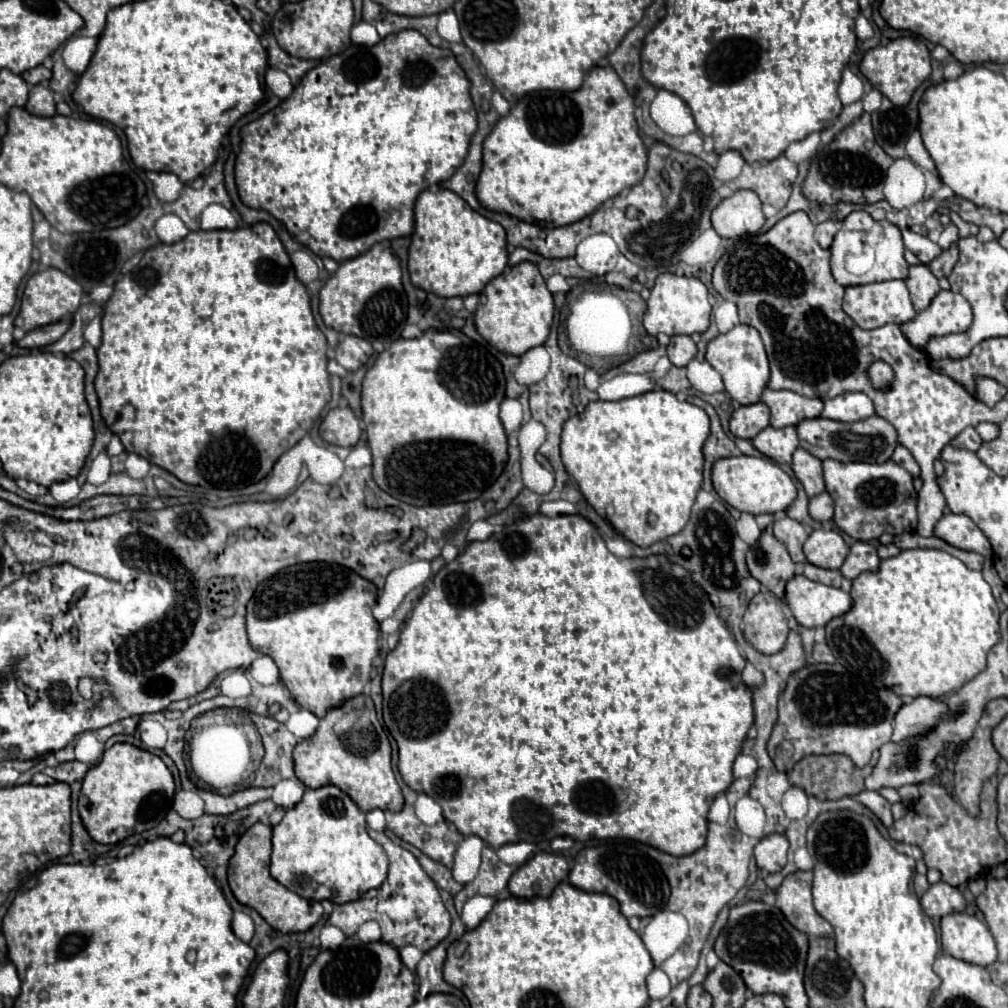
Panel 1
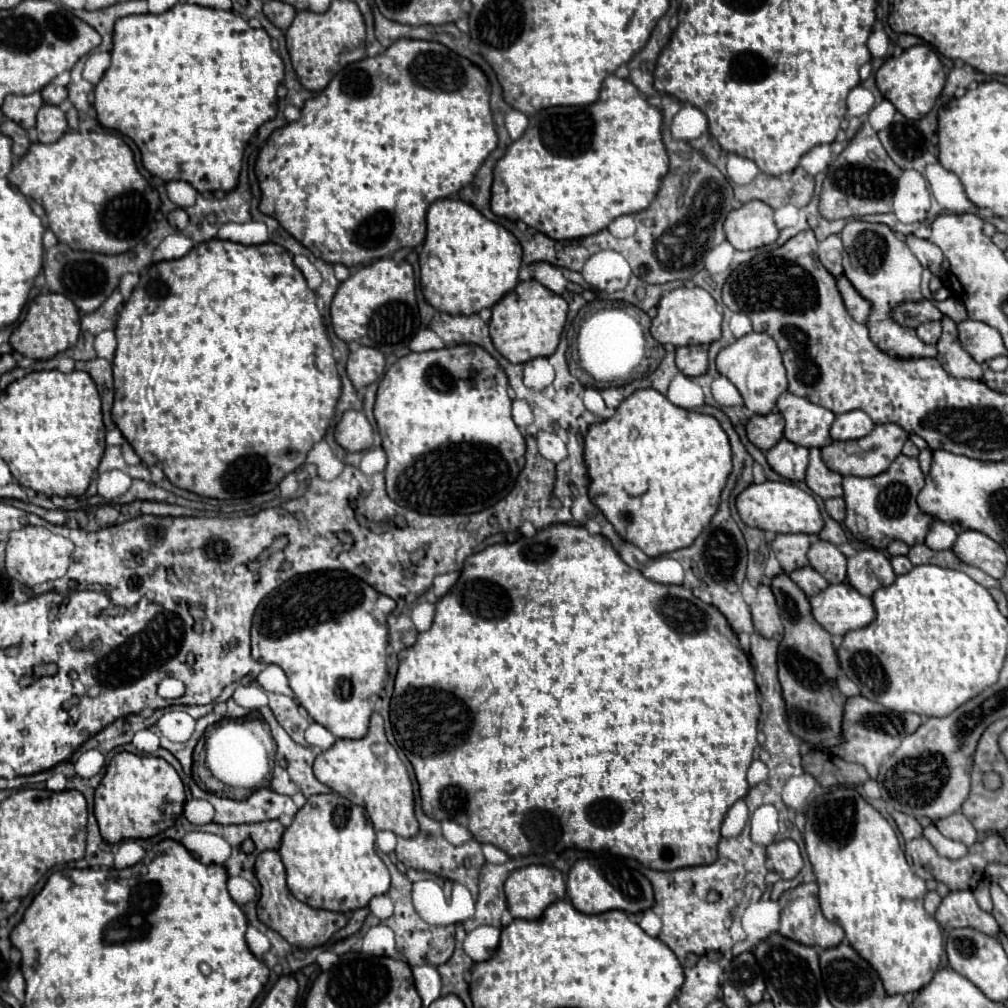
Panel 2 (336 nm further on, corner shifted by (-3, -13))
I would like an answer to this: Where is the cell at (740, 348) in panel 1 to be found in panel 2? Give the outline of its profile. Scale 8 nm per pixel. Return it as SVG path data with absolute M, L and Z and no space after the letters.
M755 331L747 333L729 347L721 349L715 363L717 363L717 371L739 389L745 407L751 413L759 413L759 415L771 413L775 409L777 397L787 391L787 377L785 377L785 367L781 363L781 351L767 333L755 333Z

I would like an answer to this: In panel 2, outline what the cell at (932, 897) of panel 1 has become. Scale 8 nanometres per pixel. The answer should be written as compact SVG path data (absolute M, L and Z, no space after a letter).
M955 891L949 893L937 913L935 919L941 927L973 927L987 935L997 935L999 925L991 913L979 909L971 891Z

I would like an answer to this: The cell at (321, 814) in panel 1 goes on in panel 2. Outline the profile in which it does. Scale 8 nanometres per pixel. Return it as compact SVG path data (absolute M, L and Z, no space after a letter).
M337 793L311 795L307 799L307 803L297 811L293 823L285 829L279 853L287 869L287 887L291 889L293 897L315 909L339 913L355 911L367 907L375 895L383 895L389 889L389 871L381 857L375 853L375 831L365 817L365 809L353 805L349 799Z

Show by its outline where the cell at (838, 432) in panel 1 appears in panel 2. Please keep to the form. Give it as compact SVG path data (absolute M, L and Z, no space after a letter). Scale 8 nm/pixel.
M895 423L875 425L875 429L857 441L833 441L831 445L821 447L821 457L825 465L831 471L837 471L841 475L855 475L855 477L875 477L889 469L889 465L895 461L895 457L901 455L903 443L909 439L909 435Z

